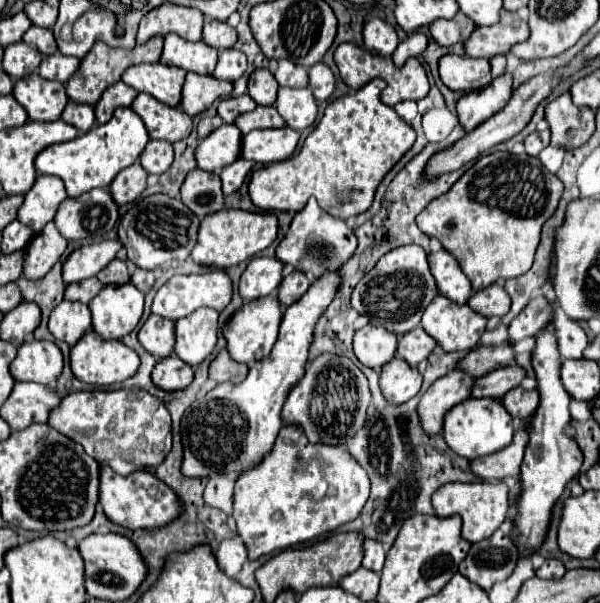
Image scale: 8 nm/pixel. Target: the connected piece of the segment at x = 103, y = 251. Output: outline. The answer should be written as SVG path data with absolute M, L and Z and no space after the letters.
M101 241L73 251L63 263L65 285L95 277L105 265L109 265L115 259L119 249L121 249L119 241Z

